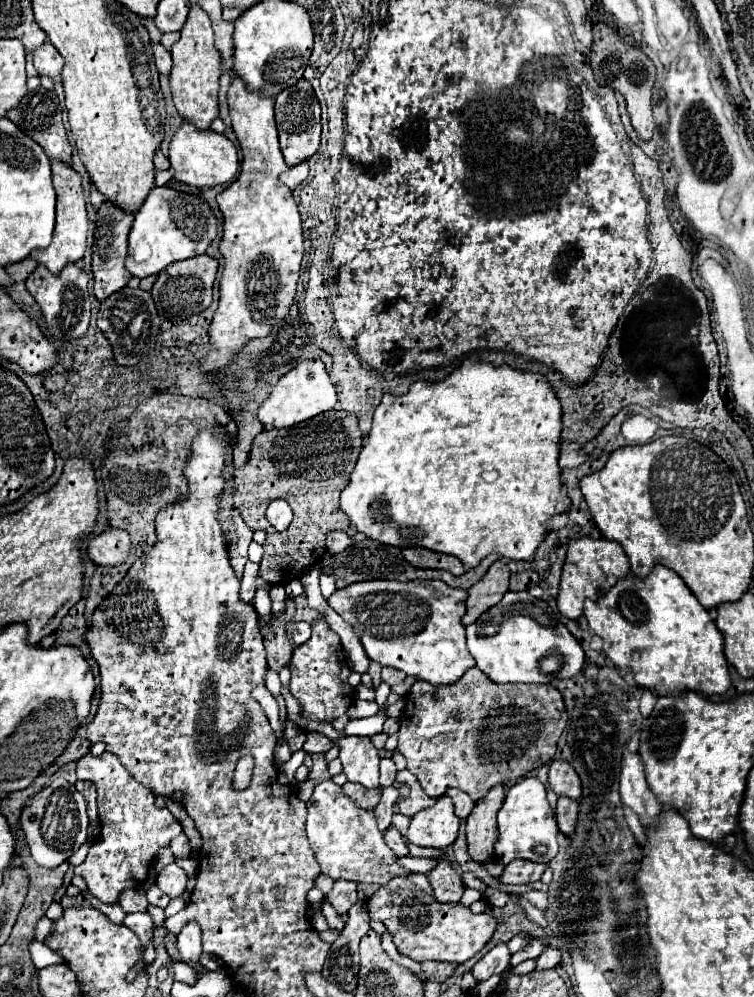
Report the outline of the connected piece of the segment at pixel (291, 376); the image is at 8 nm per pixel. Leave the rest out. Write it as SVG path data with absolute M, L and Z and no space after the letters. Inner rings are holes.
M315 359L315 361L301 361L297 367L293 367L289 373L277 381L269 397L259 405L257 417L265 425L265 429L271 427L291 427L301 421L307 421L323 411L333 409L337 403L337 391L335 385L329 381L329 375L325 371L325 365Z

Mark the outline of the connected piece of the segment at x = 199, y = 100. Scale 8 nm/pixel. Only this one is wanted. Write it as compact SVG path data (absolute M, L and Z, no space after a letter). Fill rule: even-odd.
M193 5L189 17L181 29L181 39L171 47L173 67L169 73L169 85L173 93L173 103L185 121L193 123L197 129L209 129L211 121L219 115L217 91L219 91L219 53L213 45L211 21L199 5Z

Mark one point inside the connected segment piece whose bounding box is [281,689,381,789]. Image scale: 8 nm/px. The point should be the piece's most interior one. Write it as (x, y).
(360, 759)

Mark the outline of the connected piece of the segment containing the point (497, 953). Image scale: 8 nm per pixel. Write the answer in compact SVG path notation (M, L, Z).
M499 943L495 945L491 951L487 951L473 967L473 977L477 981L483 981L483 979L489 979L491 975L495 973L503 973L505 969L509 969L509 959L511 959L511 953L507 949L505 943Z

